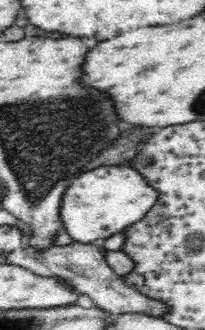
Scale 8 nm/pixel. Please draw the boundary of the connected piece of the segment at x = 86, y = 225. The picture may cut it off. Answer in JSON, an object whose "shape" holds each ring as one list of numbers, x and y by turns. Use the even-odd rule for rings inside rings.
{"shape":[[103,165,87,171,77,178,63,194,61,219,63,226,76,243,100,244,104,239,124,232,129,226,145,218,147,212,159,200,158,188,155,188,135,166]]}

